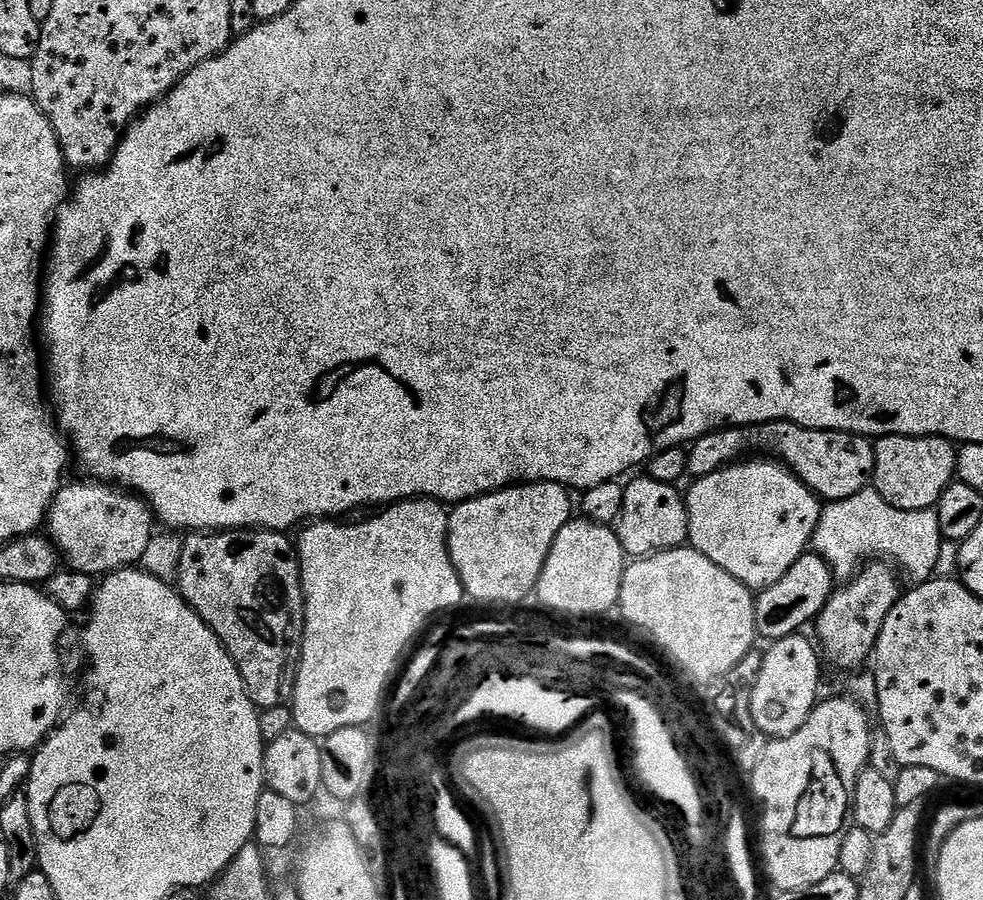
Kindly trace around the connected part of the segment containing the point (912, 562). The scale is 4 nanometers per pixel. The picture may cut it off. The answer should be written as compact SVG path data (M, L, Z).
M872 486L863 488L858 494L846 500L825 503L820 513L818 526L812 535L810 548L815 555L820 556L828 564L833 577L840 582L851 580L865 562L872 561L891 562L901 573L902 571L909 572L914 578L913 581L916 582L933 579L934 573L940 578L955 577L960 567L960 549L955 543L942 543L938 514L933 509L927 508L921 512L901 512L887 504Z

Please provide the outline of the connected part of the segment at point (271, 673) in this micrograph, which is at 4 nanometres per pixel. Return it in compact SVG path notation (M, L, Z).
M241 530L233 534L188 534L183 537L178 591L185 602L199 614L202 622L206 622L210 630L214 630L214 634L230 654L234 666L238 666L238 674L242 674L242 682L246 686L248 697L260 710L282 708L286 702L291 701L292 691L296 689L296 672L300 668L300 645L304 643L304 587L300 581L300 557L293 541L291 544L288 539L287 535L263 530Z

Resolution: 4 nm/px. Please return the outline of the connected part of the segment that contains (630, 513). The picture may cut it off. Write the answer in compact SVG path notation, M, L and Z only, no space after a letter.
M651 478L636 480L632 485L624 488L624 501L618 521L618 535L620 544L624 547L625 553L632 558L643 558L655 556L658 552L668 552L671 548L683 548L688 540L688 510L686 500L680 496L677 485L662 484Z

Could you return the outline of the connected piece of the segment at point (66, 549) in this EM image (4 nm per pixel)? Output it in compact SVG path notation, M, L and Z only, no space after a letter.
M99 482L65 483L46 521L47 539L56 546L63 563L73 572L93 578L134 568L141 563L154 535L154 517L147 500L116 486Z

